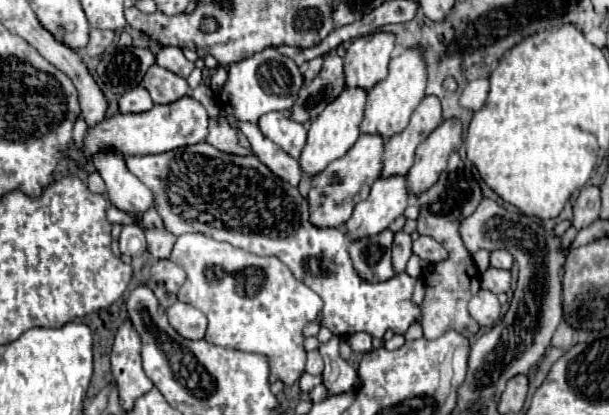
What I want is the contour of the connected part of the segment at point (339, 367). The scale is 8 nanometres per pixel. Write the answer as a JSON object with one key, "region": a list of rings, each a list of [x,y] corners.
{"region":[[[332,337],[328,343],[320,345],[320,355],[324,359],[324,385],[328,389],[328,395],[342,395],[356,391],[360,387],[360,377],[354,367],[350,367],[340,355],[338,355],[338,337]]]}

